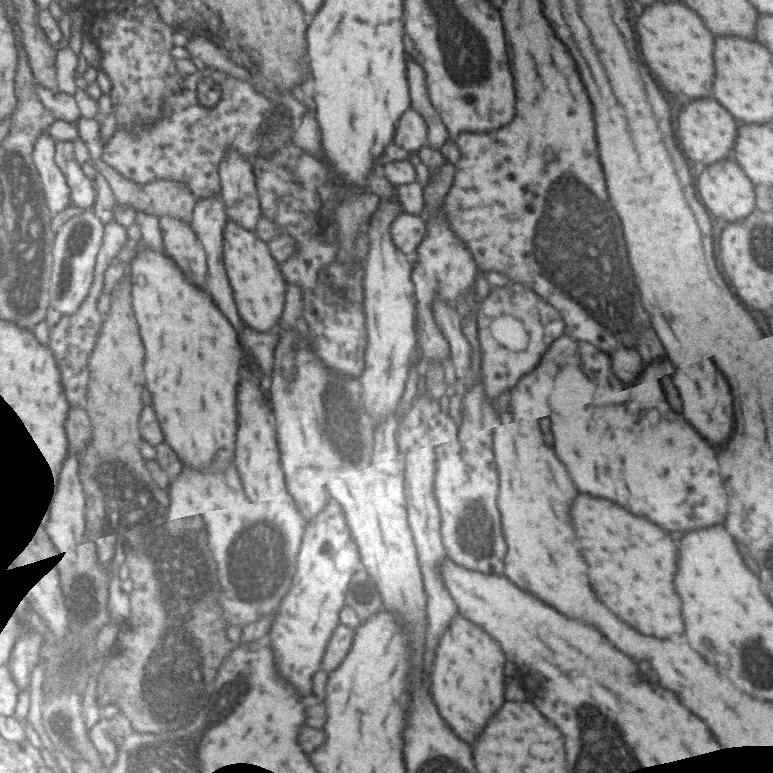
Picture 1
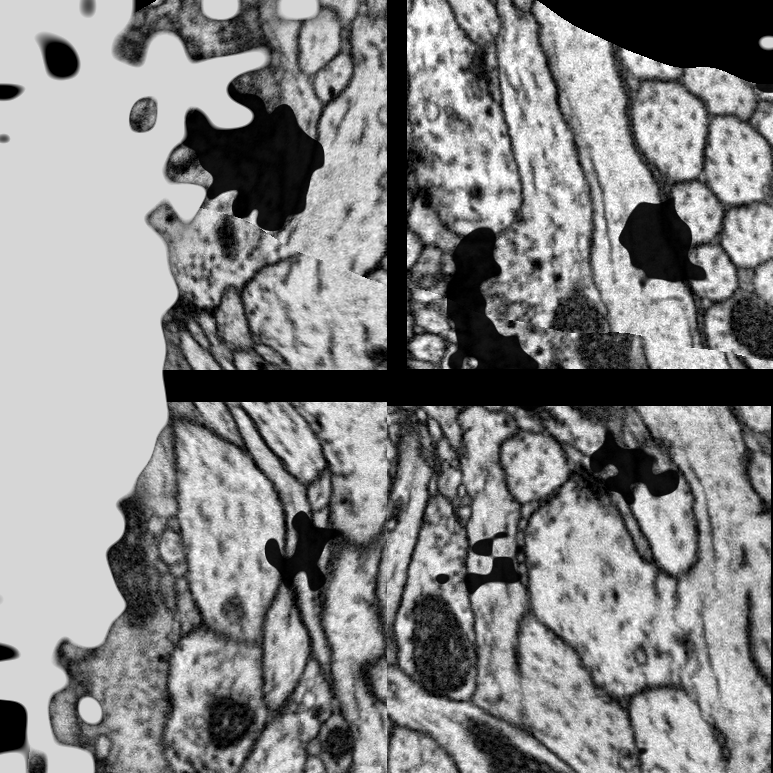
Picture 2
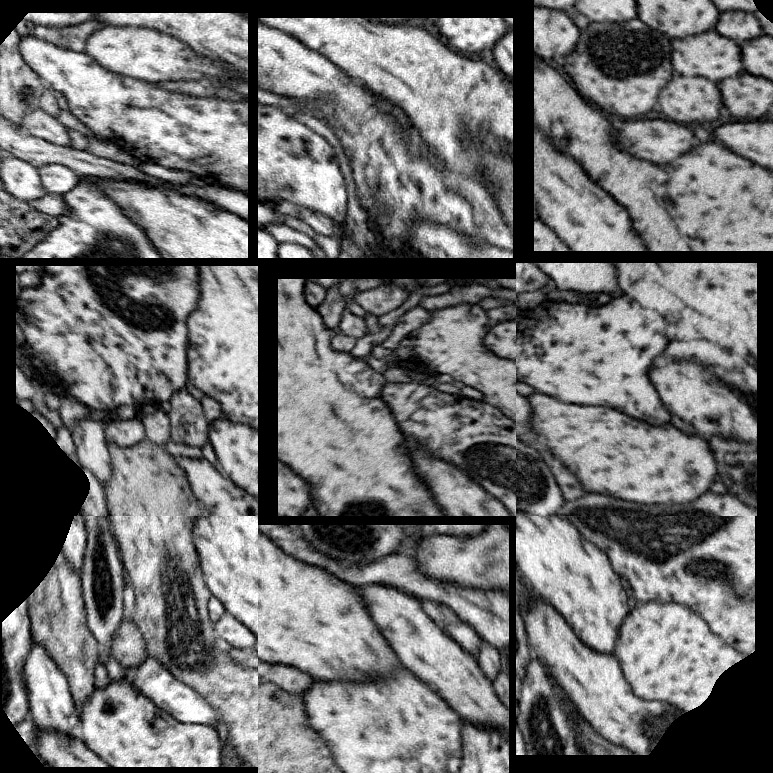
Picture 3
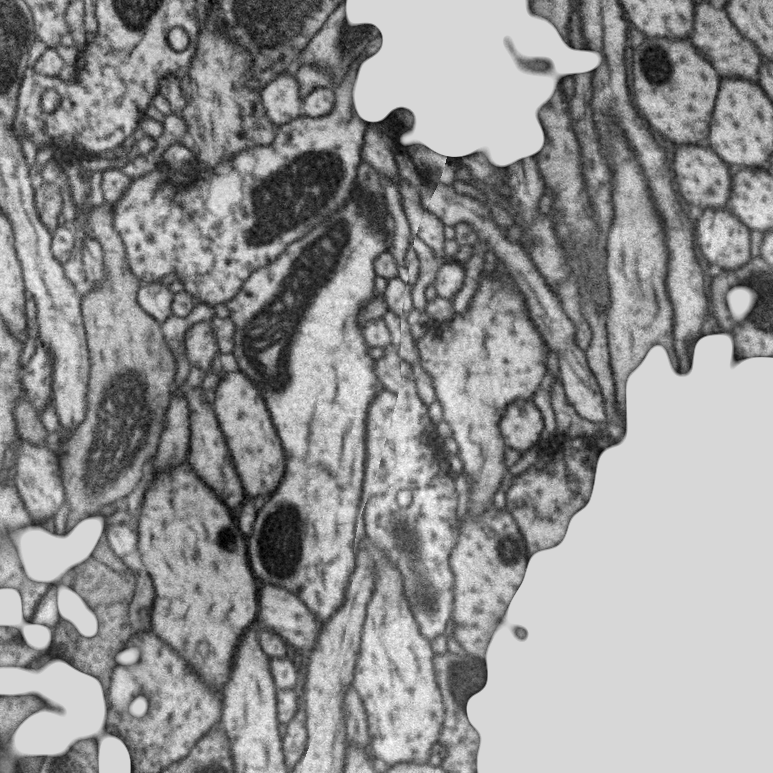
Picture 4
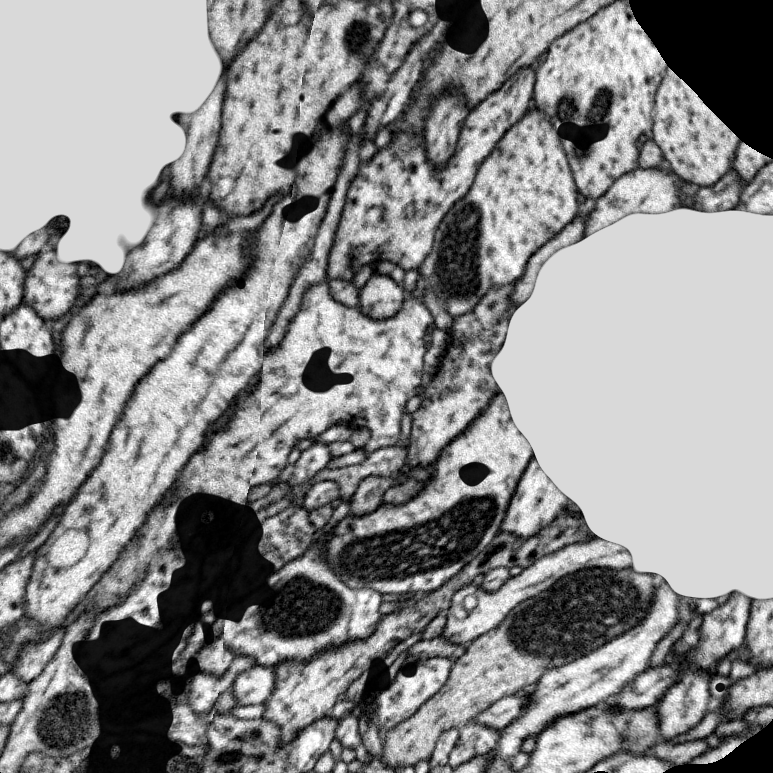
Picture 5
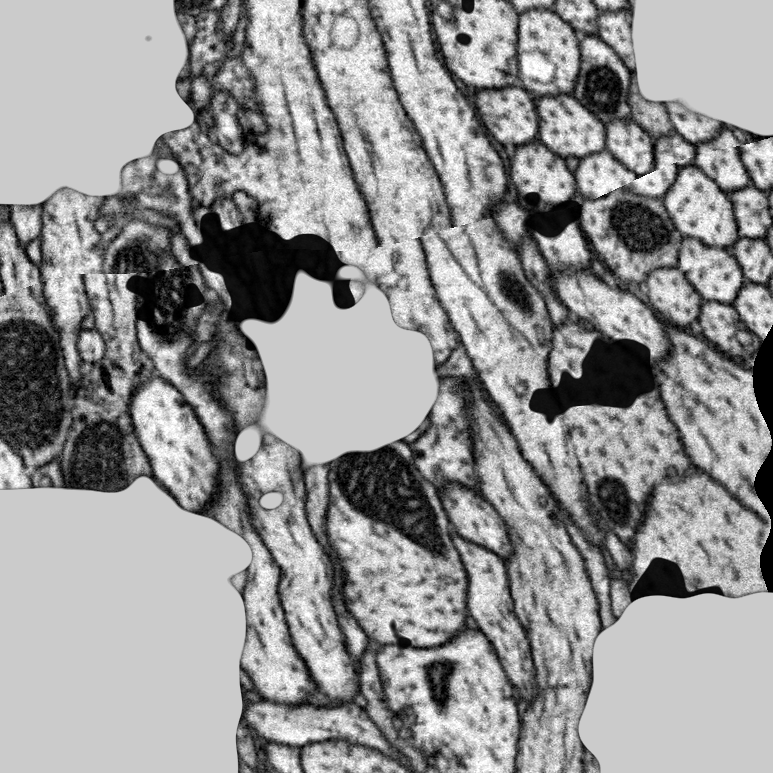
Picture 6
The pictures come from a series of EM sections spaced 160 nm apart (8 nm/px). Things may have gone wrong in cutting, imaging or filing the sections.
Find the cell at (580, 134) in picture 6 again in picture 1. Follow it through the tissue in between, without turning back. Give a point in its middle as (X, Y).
(766, 152)

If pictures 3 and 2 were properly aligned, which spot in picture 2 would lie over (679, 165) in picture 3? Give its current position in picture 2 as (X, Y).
(755, 491)

